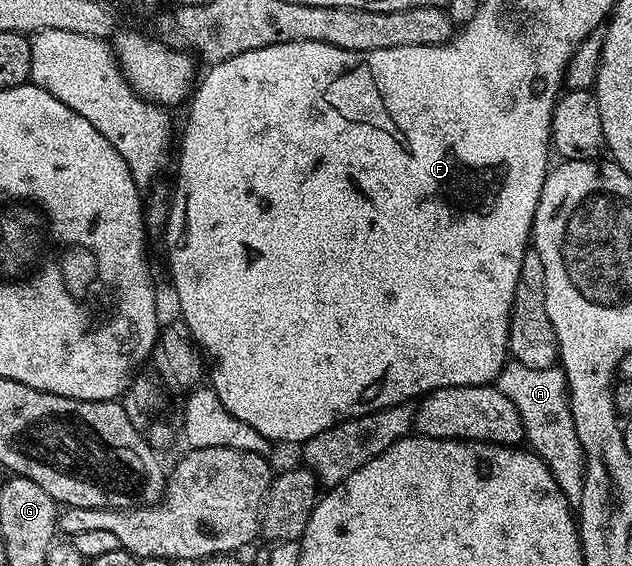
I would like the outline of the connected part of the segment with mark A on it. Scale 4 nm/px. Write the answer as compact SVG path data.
M509 360L496 378L495 384L505 396L513 400L518 415L521 416L524 439L528 447L553 472L558 487L573 508L581 500L584 487L584 450L573 424L570 399L567 393L567 379L560 367L549 369L531 368L514 360Z

